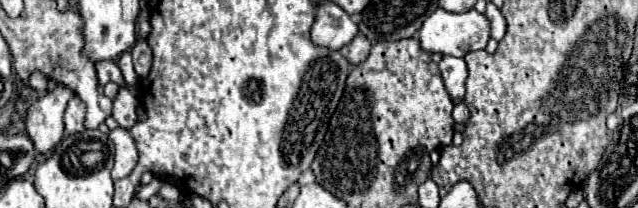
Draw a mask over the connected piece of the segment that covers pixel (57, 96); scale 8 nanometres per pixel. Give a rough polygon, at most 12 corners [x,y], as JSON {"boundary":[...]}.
{"boundary":[[57,84],[29,106],[27,134],[41,154],[61,142],[73,92]]}

